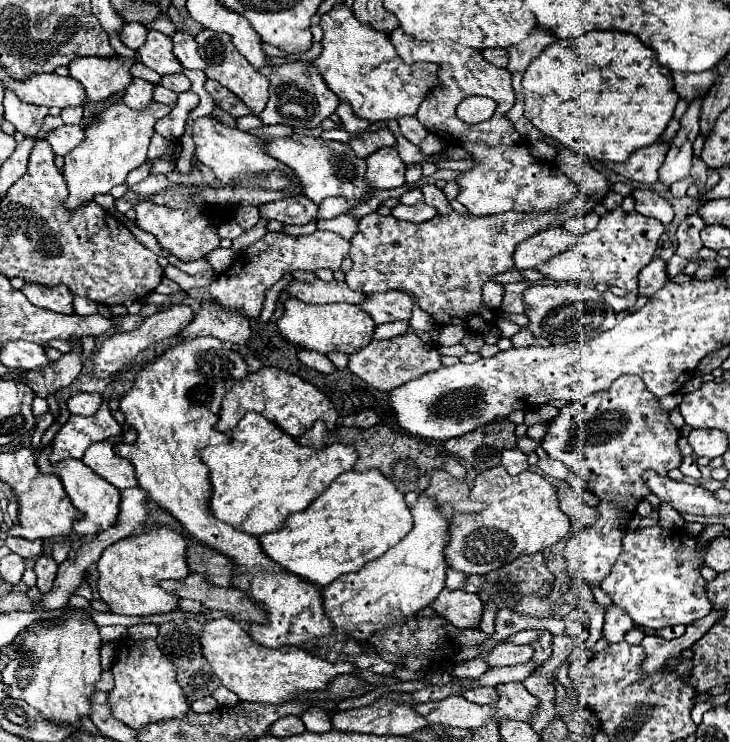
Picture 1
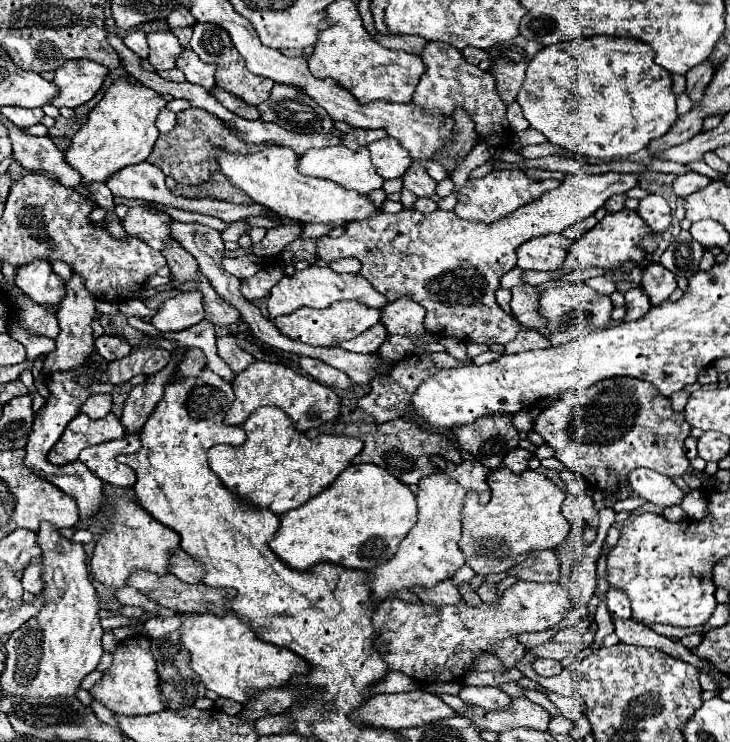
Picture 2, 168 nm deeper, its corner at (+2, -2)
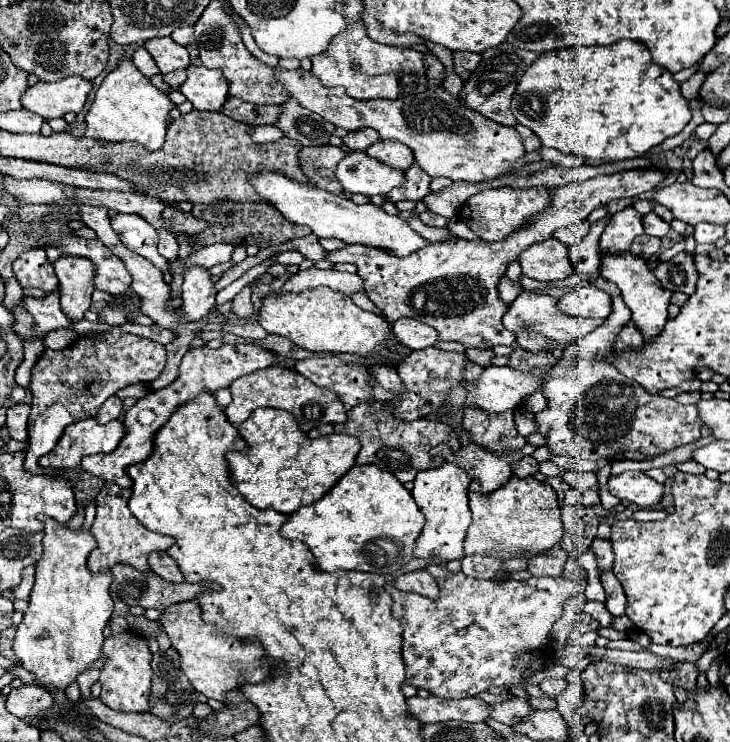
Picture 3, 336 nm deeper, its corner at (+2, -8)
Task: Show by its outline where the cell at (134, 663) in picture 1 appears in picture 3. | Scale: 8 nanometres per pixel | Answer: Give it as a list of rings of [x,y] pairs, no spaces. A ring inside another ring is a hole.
[[[132,629],[124,633],[112,633],[104,639],[102,657],[108,659],[98,679],[102,685],[102,693],[100,693],[102,703],[116,711],[148,711],[150,709],[148,705],[150,681],[152,681],[152,667],[150,667],[152,653],[148,649],[146,637]]]

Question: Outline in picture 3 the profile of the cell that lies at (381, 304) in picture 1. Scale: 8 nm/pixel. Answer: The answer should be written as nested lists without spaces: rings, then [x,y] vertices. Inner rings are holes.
[[[398,319],[392,327],[398,341],[408,349],[424,349],[438,343],[438,331],[416,319]]]

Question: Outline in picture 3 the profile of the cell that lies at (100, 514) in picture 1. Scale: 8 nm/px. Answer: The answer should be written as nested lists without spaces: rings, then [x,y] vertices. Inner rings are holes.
[[[112,327],[104,333],[84,335],[62,351],[44,349],[32,367],[32,413],[28,419],[28,451],[24,467],[32,475],[58,475],[56,471],[40,467],[38,459],[54,449],[64,427],[88,417],[96,417],[102,403],[118,389],[134,383],[152,383],[162,373],[164,365],[164,345],[124,333],[120,327]]]

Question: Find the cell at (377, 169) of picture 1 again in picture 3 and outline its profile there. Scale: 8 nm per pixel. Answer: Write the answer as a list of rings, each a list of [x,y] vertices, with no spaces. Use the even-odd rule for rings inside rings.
[[[382,139],[382,141],[374,143],[374,145],[370,145],[366,149],[366,153],[370,157],[374,157],[374,159],[378,159],[378,161],[394,167],[394,169],[402,169],[402,171],[406,171],[414,163],[412,151],[400,141],[386,141],[386,139]]]

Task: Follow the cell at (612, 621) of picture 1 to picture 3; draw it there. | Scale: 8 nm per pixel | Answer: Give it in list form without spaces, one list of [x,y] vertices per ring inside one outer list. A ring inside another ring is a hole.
[[[612,571],[608,573],[600,573],[600,583],[606,591],[606,609],[618,617],[618,615],[624,615],[624,609],[626,609],[626,595],[624,595],[624,589],[620,585],[620,581],[614,577]]]

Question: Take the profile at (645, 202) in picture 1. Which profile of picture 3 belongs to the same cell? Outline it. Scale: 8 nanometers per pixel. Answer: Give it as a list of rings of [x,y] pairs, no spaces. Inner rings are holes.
[[[654,211],[648,213],[648,215],[644,215],[642,221],[644,221],[644,231],[646,231],[648,235],[654,235],[654,237],[664,239],[664,237],[668,235],[668,231],[670,231],[670,225],[668,225],[664,219],[660,219]]]

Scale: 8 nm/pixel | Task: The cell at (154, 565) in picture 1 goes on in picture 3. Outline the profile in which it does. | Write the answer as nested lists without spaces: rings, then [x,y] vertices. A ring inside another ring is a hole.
[[[106,483],[104,489],[96,497],[96,519],[92,523],[92,535],[98,541],[98,547],[88,555],[88,567],[90,571],[98,573],[106,567],[112,567],[116,563],[128,563],[138,571],[148,571],[148,553],[150,551],[166,551],[170,545],[174,545],[172,537],[164,537],[158,533],[148,531],[128,509],[130,489],[122,489],[114,483]]]

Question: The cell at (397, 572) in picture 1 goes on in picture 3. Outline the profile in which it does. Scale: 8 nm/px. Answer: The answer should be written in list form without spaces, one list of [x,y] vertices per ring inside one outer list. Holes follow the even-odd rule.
[[[444,463],[436,469],[420,471],[414,477],[412,495],[416,499],[416,505],[426,515],[426,525],[422,529],[422,535],[416,541],[414,557],[422,557],[422,559],[442,557],[448,561],[464,557],[462,541],[466,537],[466,529],[472,523],[472,513],[468,509],[468,485],[470,485],[470,481],[472,481],[470,475],[454,463]]]

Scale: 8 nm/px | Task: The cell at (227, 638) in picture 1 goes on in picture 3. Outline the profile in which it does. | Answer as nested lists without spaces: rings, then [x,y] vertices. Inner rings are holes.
[[[182,601],[176,605],[170,605],[162,615],[160,623],[166,631],[166,635],[172,641],[172,647],[180,655],[180,667],[186,673],[190,685],[204,693],[208,699],[224,701],[224,693],[238,687],[242,681],[246,683],[258,683],[270,677],[270,671],[274,671],[274,661],[264,655],[262,647],[250,641],[236,641],[226,639],[216,633],[214,627],[202,621],[200,607],[196,601]]]

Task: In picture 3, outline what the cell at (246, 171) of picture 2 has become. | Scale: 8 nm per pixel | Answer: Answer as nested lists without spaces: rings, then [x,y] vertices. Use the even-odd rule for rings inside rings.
[[[280,173],[250,175],[250,185],[254,185],[256,193],[260,193],[264,199],[268,199],[288,221],[298,223],[298,225],[308,225],[316,237],[336,237],[336,239],[342,239],[344,243],[376,247],[376,249],[384,249],[396,257],[410,255],[410,253],[422,249],[424,245],[428,245],[428,241],[422,235],[418,235],[408,225],[408,221],[404,221],[400,217],[392,217],[372,203],[356,205],[352,199],[332,195],[316,185],[296,183]]]

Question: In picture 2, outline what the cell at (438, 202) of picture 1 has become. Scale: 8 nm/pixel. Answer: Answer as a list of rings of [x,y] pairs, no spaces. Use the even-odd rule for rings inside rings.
[[[412,163],[410,169],[402,175],[402,181],[404,181],[404,187],[410,189],[418,197],[432,197],[434,195],[436,181],[428,177],[428,173],[424,171],[424,167],[420,163]]]

